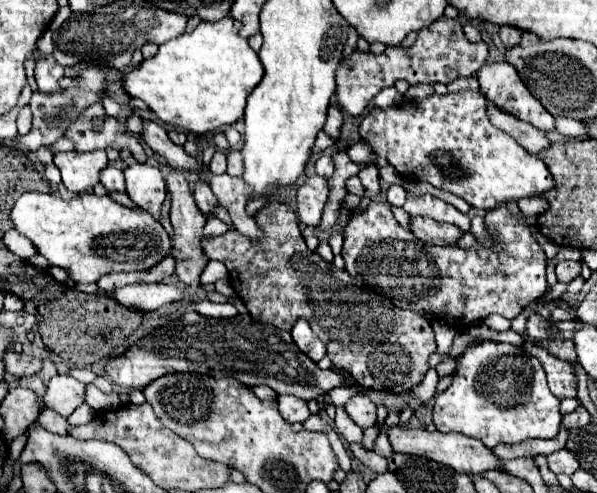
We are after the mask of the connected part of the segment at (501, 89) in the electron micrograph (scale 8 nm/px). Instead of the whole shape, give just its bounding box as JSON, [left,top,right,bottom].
[478,64,554,132]

